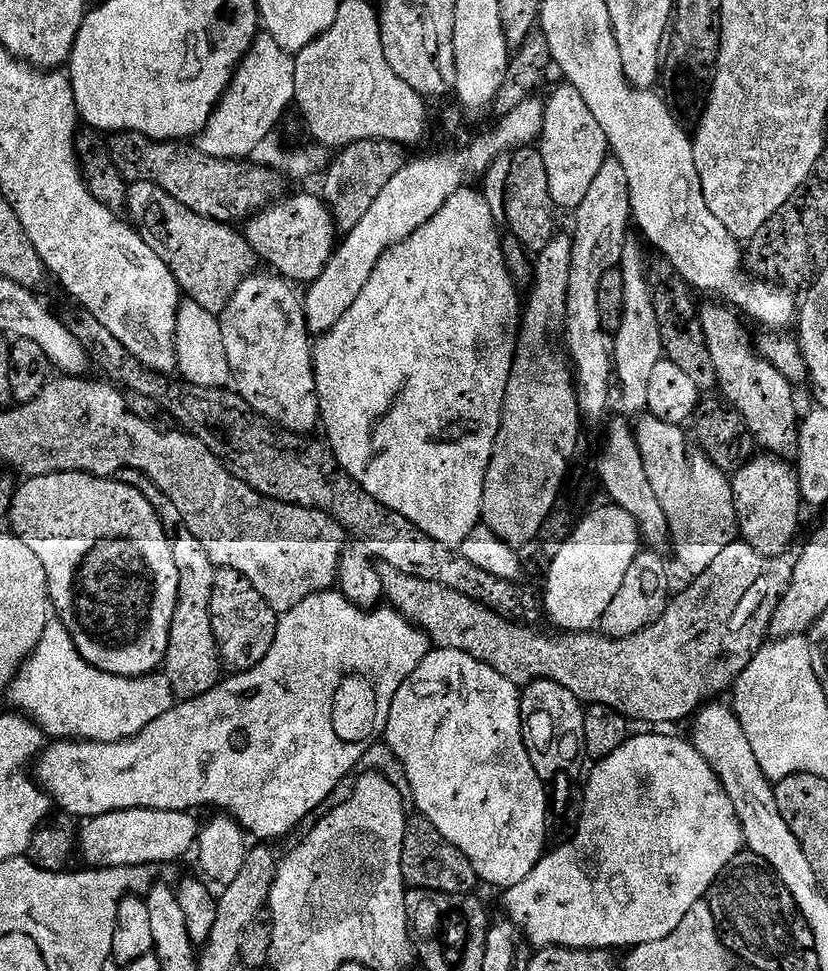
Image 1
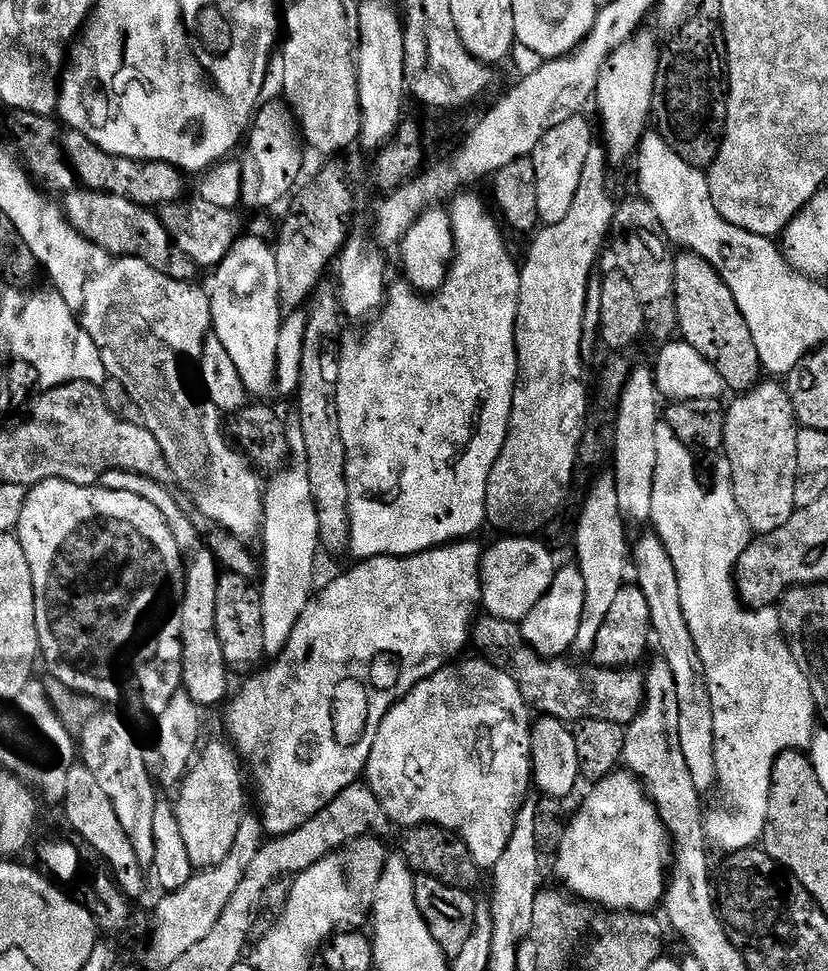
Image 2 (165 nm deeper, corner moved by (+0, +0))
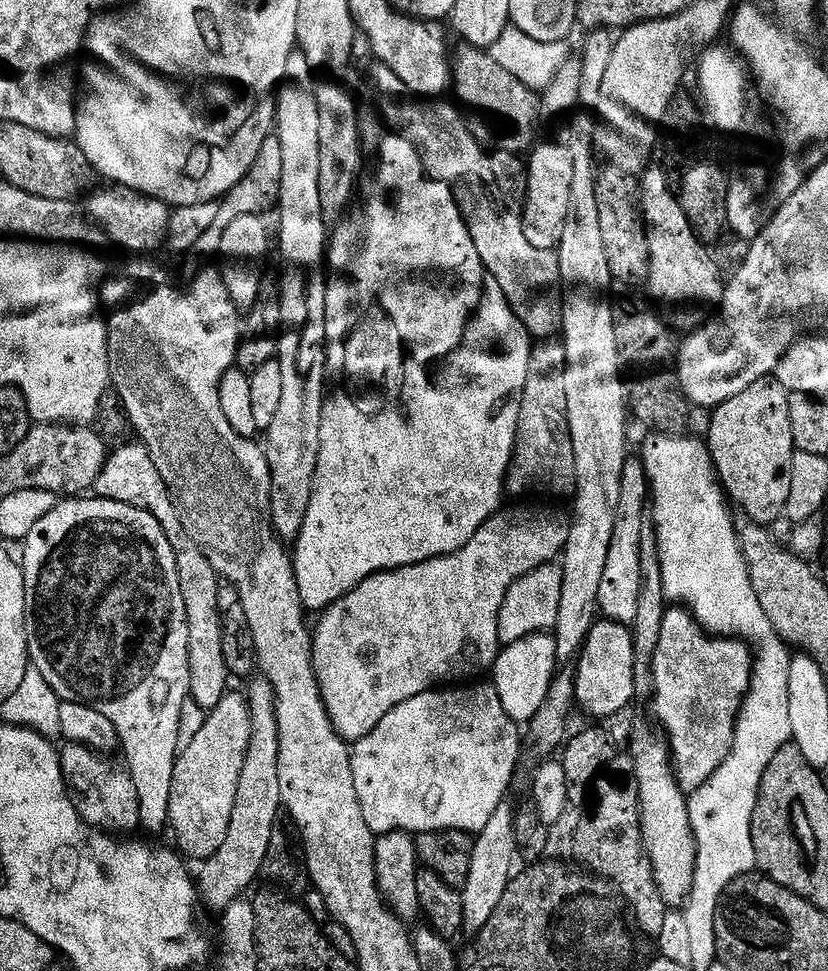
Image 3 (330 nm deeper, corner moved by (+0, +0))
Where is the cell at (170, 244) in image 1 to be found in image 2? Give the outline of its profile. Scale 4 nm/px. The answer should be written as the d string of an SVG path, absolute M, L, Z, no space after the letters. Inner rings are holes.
M77 190L67 197L66 215L81 236L92 240L114 257L133 256L175 280L197 279L198 266L170 238L166 226L151 207L136 204L109 192Z

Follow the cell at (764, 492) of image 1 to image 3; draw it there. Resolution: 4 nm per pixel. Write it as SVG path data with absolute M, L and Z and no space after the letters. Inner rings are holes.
M765 378L754 382L742 394L734 394L722 402L712 413L708 424L706 447L712 454L715 471L727 493L744 507L743 515L758 524L771 525L771 520L781 519L790 498L790 478L792 477L792 453L796 451L796 439L790 422L790 402L788 389L775 378Z

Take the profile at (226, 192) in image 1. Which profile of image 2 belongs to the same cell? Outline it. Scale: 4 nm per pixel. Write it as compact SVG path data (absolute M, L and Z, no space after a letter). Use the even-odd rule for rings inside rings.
M65 131L62 136L64 153L76 171L76 179L85 189L93 192L109 192L136 204L145 206L163 206L175 204L184 192L185 173L179 168L163 164L160 160L131 160L114 154L106 154L86 138L81 132Z

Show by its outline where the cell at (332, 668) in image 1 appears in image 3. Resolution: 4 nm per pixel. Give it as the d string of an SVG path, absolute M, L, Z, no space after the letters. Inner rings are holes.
M508 508L496 513L487 520L466 542L464 548L457 552L451 552L449 556L435 556L433 560L424 560L421 564L411 564L405 568L392 568L387 572L375 572L372 576L367 576L354 590L350 590L344 596L338 598L329 608L325 608L319 613L317 624L314 624L314 635L312 638L312 653L316 665L316 675L320 678L320 692L324 695L324 705L328 708L328 713L332 719L332 724L336 727L342 739L346 742L361 740L390 710L394 710L404 700L414 698L418 694L429 691L433 686L440 686L444 679L451 674L456 682L464 682L467 676L476 676L479 672L484 672L493 667L497 656L502 651L502 645L498 638L498 614L502 610L502 602L506 602L506 594L510 586L518 578L530 574L538 566L551 564L563 553L566 542L570 538L570 526L572 521L569 513L559 512L556 508Z

